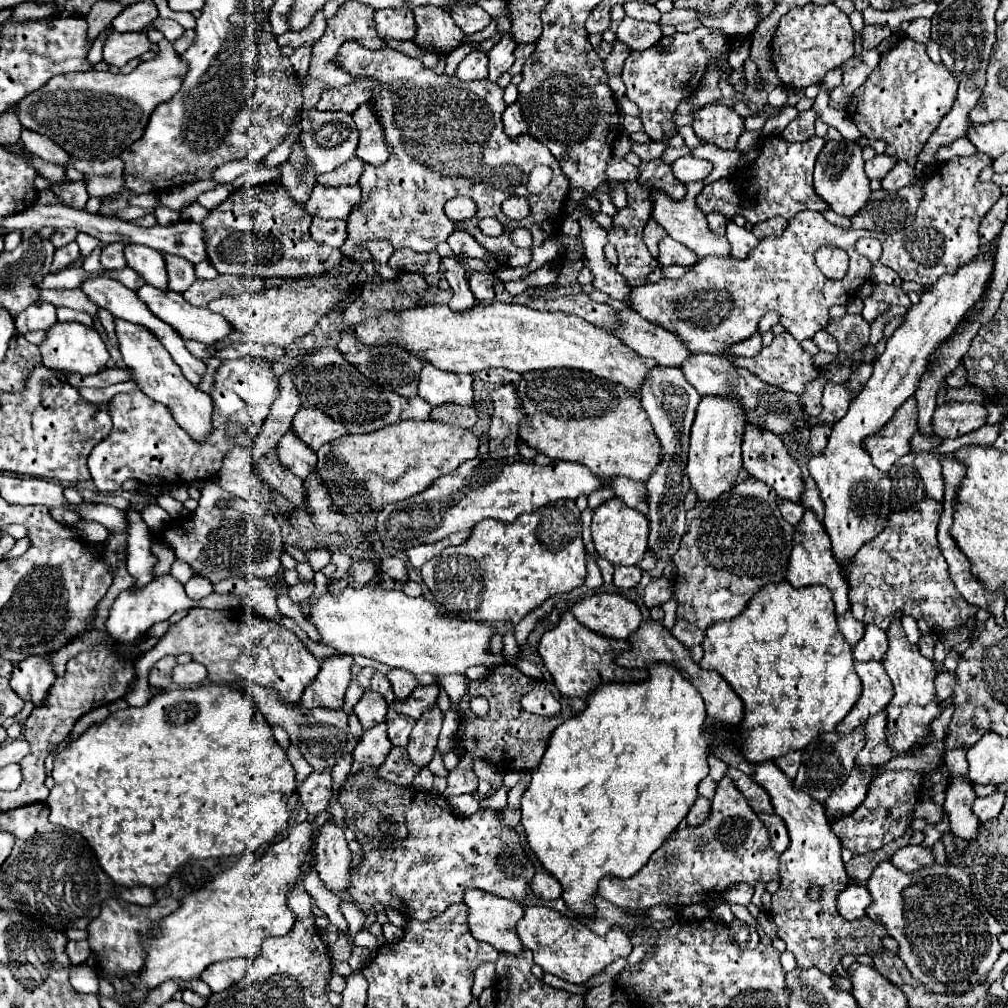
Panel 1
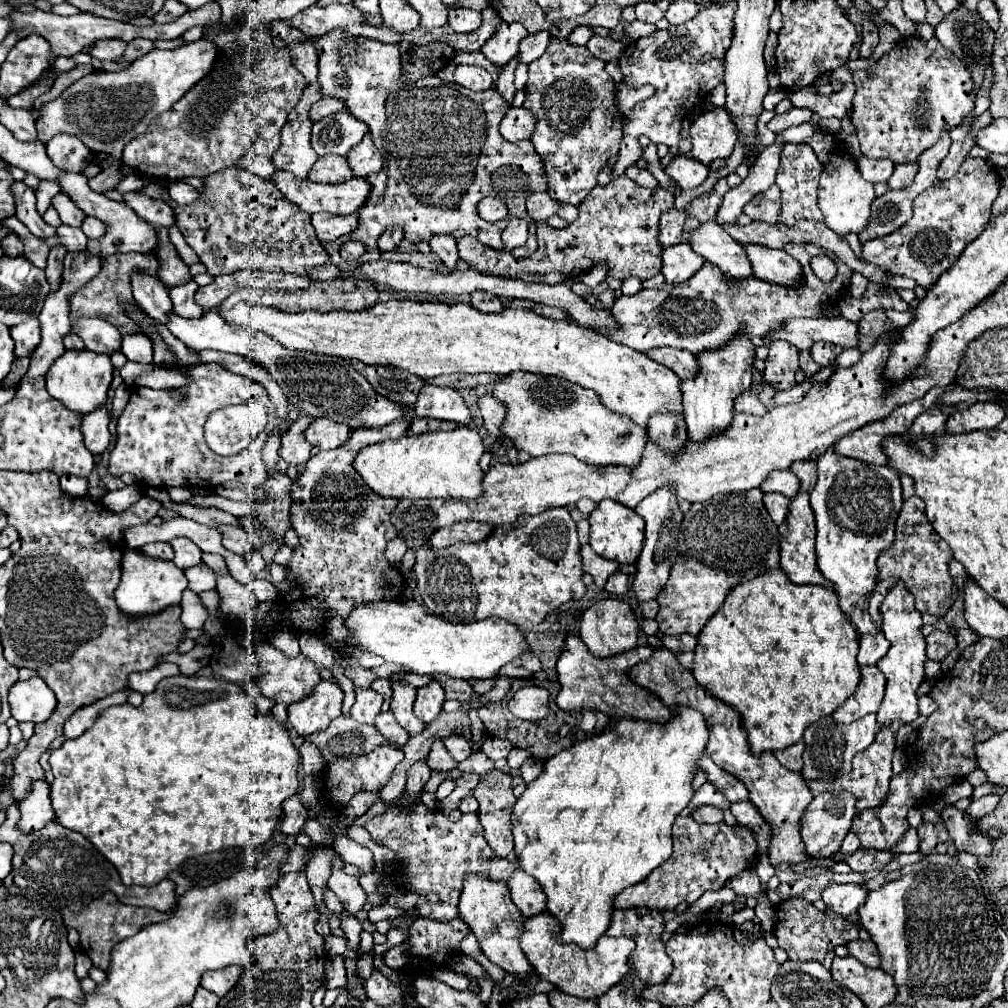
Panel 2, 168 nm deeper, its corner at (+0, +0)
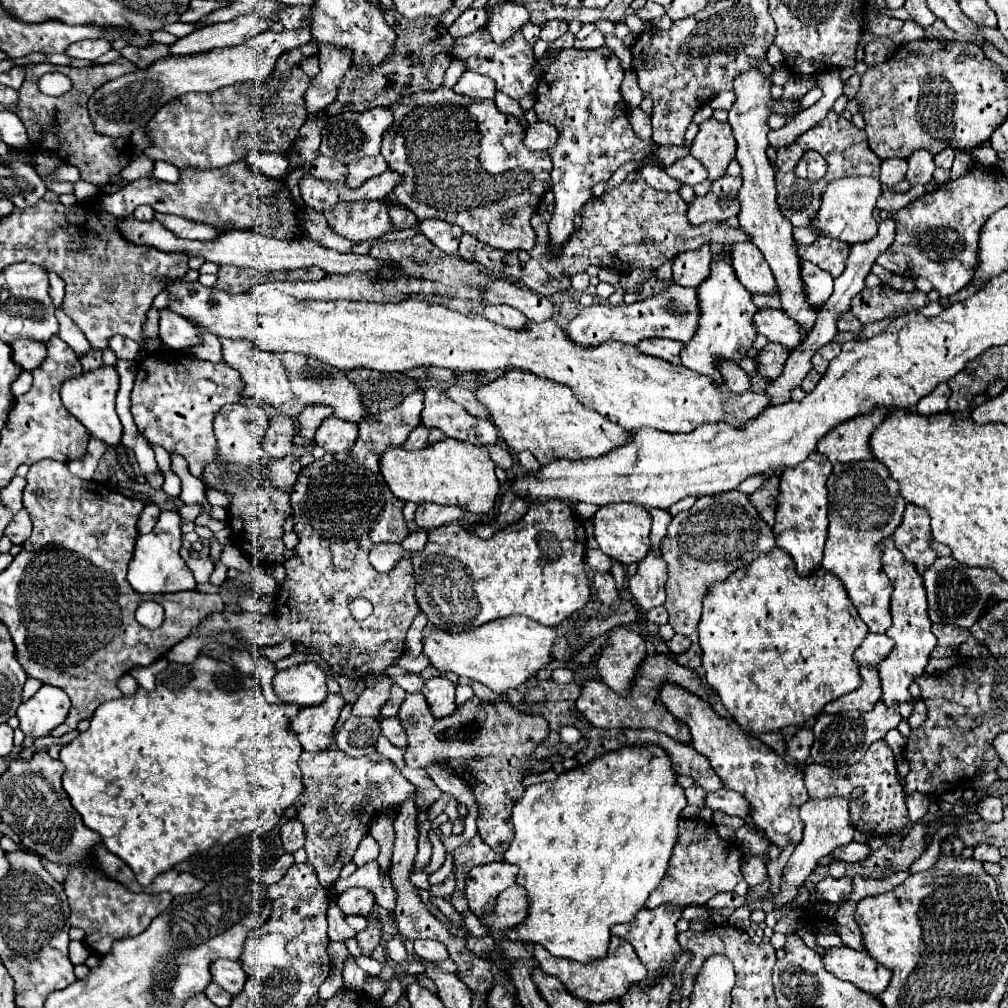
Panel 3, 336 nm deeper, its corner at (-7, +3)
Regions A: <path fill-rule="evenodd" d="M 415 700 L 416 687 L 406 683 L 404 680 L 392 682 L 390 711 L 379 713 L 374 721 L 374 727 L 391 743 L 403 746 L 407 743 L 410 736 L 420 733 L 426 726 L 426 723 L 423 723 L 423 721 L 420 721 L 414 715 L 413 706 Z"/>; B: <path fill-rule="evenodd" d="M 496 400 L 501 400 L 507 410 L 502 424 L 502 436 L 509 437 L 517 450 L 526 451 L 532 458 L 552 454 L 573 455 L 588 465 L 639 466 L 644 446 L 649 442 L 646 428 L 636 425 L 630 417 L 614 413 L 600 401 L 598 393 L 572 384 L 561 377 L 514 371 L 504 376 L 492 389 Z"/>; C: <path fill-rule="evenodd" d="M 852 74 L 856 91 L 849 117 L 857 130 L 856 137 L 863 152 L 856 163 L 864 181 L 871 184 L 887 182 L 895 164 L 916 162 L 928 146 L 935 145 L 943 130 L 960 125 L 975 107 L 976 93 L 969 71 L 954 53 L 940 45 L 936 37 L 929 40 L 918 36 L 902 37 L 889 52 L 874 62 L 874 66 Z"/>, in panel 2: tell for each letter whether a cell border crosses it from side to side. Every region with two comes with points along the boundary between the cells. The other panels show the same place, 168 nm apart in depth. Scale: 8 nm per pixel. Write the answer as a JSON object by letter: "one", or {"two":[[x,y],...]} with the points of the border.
{"A":{"two":[[390,709],[394,718],[410,735]]},"B":"one","C":{"two":[[863,156],[872,158],[886,157],[894,164]]}}

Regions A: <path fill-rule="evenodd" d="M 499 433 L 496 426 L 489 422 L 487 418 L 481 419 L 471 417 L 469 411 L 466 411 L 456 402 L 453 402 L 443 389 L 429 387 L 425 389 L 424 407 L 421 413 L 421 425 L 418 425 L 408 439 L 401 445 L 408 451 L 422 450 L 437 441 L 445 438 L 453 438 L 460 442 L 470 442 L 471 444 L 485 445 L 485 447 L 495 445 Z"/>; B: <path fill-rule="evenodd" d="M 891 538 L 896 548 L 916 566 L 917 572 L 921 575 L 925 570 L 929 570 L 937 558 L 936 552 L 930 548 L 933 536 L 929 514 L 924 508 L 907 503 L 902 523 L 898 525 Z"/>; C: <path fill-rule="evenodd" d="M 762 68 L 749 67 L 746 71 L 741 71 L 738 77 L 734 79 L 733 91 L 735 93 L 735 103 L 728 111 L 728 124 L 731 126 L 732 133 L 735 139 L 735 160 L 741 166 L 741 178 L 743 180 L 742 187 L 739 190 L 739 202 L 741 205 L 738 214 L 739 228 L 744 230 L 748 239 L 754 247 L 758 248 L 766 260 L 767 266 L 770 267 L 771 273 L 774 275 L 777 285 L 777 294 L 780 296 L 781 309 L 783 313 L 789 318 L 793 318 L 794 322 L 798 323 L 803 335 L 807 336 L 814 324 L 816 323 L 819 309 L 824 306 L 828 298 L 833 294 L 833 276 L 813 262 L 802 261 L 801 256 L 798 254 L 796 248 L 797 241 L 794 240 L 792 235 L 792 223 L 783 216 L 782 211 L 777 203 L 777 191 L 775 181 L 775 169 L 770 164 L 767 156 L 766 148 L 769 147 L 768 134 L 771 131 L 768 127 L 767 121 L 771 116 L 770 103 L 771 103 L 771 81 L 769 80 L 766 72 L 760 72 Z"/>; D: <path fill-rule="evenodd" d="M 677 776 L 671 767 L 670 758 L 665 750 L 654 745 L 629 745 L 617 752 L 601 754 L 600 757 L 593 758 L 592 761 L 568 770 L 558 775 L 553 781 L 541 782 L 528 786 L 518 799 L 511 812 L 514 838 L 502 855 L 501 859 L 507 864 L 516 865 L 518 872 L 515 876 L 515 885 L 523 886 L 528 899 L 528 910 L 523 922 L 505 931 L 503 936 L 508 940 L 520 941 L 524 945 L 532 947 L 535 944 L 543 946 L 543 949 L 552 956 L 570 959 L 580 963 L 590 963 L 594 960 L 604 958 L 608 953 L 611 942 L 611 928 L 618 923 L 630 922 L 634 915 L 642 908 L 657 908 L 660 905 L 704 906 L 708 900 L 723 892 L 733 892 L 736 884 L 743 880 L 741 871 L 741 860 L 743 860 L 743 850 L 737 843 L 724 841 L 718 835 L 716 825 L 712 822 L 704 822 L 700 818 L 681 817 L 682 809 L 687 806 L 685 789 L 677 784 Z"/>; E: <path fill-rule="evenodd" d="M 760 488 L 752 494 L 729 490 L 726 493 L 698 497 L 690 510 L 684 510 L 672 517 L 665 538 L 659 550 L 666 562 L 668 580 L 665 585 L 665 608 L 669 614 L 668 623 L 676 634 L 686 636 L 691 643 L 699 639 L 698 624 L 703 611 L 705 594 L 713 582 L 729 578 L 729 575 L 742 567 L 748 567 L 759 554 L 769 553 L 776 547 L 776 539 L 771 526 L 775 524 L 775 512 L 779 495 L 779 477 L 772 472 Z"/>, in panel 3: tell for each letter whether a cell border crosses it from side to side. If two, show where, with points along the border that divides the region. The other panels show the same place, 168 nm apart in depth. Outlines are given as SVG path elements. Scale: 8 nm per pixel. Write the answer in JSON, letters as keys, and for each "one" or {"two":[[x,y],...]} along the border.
{"A":{"two":[[421,425],[428,428],[436,427],[445,437]]},"B":"one","C":{"two":[[802,261],[800,263],[800,273],[805,296],[818,309]]},"D":{"two":[[680,816],[677,819],[677,836],[667,869],[649,893],[645,906]]},"E":{"two":[[749,494],[748,499],[752,506],[770,526]]}}

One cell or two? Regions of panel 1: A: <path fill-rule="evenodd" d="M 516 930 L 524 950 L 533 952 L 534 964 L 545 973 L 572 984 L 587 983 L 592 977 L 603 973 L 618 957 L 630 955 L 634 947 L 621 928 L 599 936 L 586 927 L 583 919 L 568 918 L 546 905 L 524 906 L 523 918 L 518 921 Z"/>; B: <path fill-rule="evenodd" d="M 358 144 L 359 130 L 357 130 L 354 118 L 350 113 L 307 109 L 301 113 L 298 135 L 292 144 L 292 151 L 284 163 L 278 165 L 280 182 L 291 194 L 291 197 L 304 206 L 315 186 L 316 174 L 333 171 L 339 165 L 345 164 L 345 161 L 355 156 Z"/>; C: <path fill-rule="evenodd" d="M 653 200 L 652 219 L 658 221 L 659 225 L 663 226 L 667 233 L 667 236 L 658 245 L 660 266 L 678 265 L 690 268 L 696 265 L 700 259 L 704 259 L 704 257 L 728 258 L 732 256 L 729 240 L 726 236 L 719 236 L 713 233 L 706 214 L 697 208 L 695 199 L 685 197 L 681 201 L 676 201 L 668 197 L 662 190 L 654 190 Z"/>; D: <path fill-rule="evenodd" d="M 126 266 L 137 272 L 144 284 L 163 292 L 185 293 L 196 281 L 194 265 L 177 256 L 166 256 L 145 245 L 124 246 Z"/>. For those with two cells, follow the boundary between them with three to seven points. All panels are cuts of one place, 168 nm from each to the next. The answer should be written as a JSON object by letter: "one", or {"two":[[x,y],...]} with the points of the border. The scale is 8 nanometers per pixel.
{"A":"one","B":{"two":[[296,139],[301,143],[305,154],[309,158],[309,166],[316,173]]},"C":{"two":[[667,235],[679,240],[700,258]]},"D":{"two":[[165,255],[163,259],[168,289]]}}

